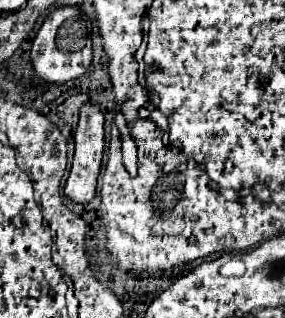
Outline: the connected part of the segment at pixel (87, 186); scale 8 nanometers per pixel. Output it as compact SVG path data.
M82 106L74 142L76 142L76 152L74 152L74 160L72 160L72 168L70 168L70 176L66 180L64 192L74 204L88 204L94 198L96 178L100 174L100 164L104 154L104 116L96 106Z

